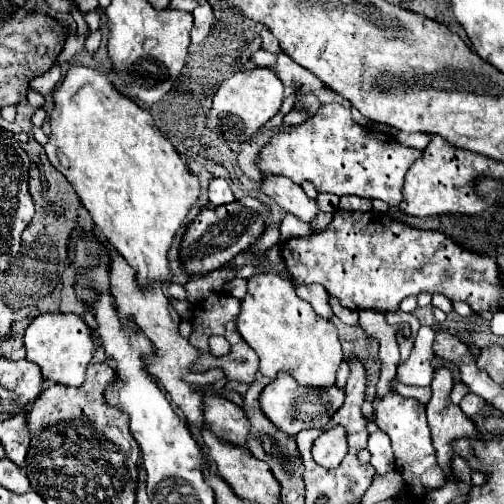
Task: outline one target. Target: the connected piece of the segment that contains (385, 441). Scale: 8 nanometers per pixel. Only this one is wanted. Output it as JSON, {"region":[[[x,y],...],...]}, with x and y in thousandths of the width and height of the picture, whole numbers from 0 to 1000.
{"region":[[[736,863],[732,867],[734,921],[742,927],[748,942],[764,942],[784,931],[784,909],[776,875],[764,863]]]}

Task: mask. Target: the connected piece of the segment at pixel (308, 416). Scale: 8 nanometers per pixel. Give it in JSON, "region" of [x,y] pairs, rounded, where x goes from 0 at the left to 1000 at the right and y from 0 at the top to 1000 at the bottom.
{"region":[[[554,740],[554,748],[546,756],[538,756],[518,780],[522,819],[542,835],[546,847],[554,847],[558,855],[565,855],[573,863],[589,863],[601,851],[641,847],[653,835],[653,827],[661,827],[669,819],[669,812],[681,804],[681,796],[685,796],[685,776],[673,772],[669,764],[661,764],[657,772],[601,768],[601,784],[597,784],[597,764],[589,764],[589,756],[573,740]]]}

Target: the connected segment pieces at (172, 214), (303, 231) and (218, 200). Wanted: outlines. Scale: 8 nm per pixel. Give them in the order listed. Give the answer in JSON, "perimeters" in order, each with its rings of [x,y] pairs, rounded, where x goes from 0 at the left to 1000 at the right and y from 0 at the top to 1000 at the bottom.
{"perimeters":[[[[145,129],[105,181],[105,220],[97,228],[97,280],[85,288],[97,323],[133,351],[161,407],[177,419],[185,442],[200,454],[212,478],[248,510],[272,538],[280,565],[335,562],[331,498],[343,466],[367,438],[375,411],[395,391],[395,359],[371,339],[359,308],[319,268],[300,224],[248,192],[224,165],[185,133]]],[[[577,423],[565,427],[565,435],[558,442],[558,478],[569,478],[577,470],[597,470],[597,466],[609,466],[609,462],[617,462],[613,442],[593,438],[593,431],[585,431]]],[[[419,355],[419,363],[415,363],[415,403],[431,411],[431,407],[462,403],[462,399],[466,399],[466,391],[462,391],[450,359],[446,355]]]]}

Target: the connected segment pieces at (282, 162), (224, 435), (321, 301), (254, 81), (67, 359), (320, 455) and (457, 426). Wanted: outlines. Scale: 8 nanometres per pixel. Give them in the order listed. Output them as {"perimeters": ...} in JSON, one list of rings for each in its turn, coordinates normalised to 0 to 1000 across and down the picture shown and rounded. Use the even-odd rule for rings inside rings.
{"perimeters":[[[[673,204],[637,208],[633,220],[601,248],[569,252],[546,264],[514,300],[510,335],[526,347],[565,347],[589,367],[617,359],[629,383],[708,387],[724,395],[756,395],[772,411],[800,399],[800,351],[815,323],[839,304],[800,292],[784,276],[760,276],[696,236],[696,216]],[[661,248],[661,252],[657,252]]],[[[391,768],[403,780],[403,815],[411,847],[427,859],[427,867],[486,883],[486,871],[494,867],[494,835],[482,823],[482,812],[458,800],[454,792],[423,784],[423,776]]],[[[589,565],[589,585],[609,597],[625,621],[641,633],[657,633],[661,629],[661,617],[657,617],[657,605],[653,605],[653,589],[649,589],[649,577],[641,573],[641,565]]],[[[510,133],[494,141],[474,141],[435,173],[435,185],[427,185],[411,252],[435,264],[454,284],[478,284],[498,276],[542,228],[550,228],[558,204],[562,165],[538,137]]],[[[85,621],[62,637],[50,657],[50,688],[54,712],[81,728],[89,752],[125,760],[125,764],[165,764],[173,724],[188,700],[188,677],[181,669],[181,653],[173,641],[145,621]]],[[[661,847],[625,875],[625,915],[649,931],[669,929],[688,899],[688,867],[681,847]]],[[[879,728],[879,732],[871,732],[863,740],[855,772],[859,772],[859,788],[847,800],[847,835],[851,835],[851,851],[855,851],[855,871],[859,871],[859,883],[863,883],[867,915],[871,915],[871,927],[887,938],[887,954],[907,954],[899,946],[899,938],[895,938],[895,911],[903,903],[895,879],[907,875],[907,871],[923,871],[923,867],[931,867],[931,871],[974,871],[978,863],[954,863],[946,855],[942,839],[915,815],[915,808],[891,800],[891,780],[899,772],[899,752],[895,752],[895,736],[887,728]]]]}

